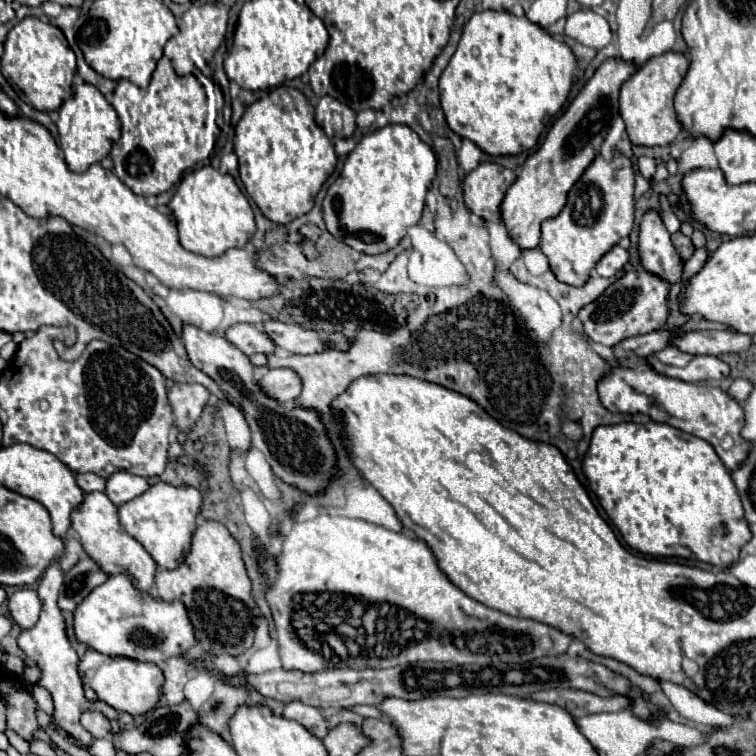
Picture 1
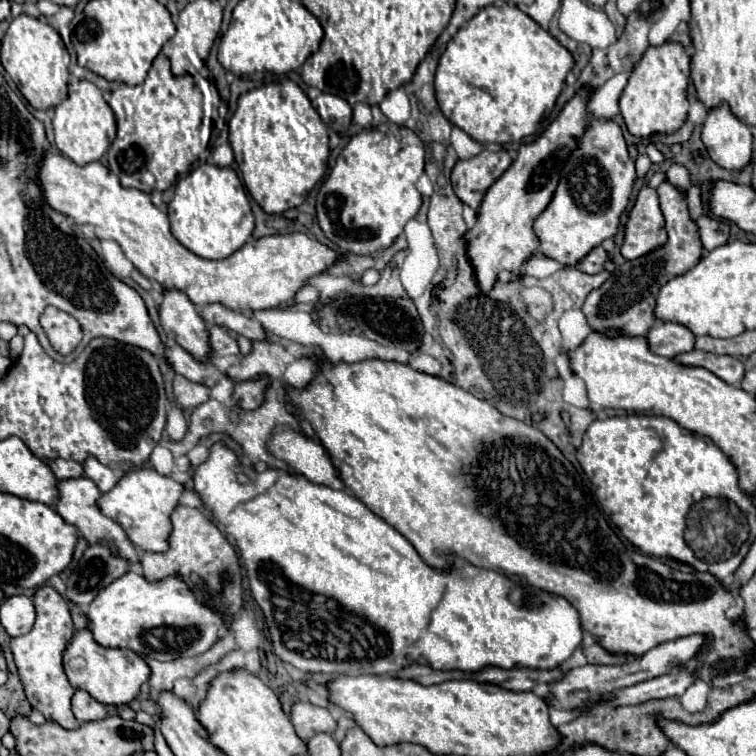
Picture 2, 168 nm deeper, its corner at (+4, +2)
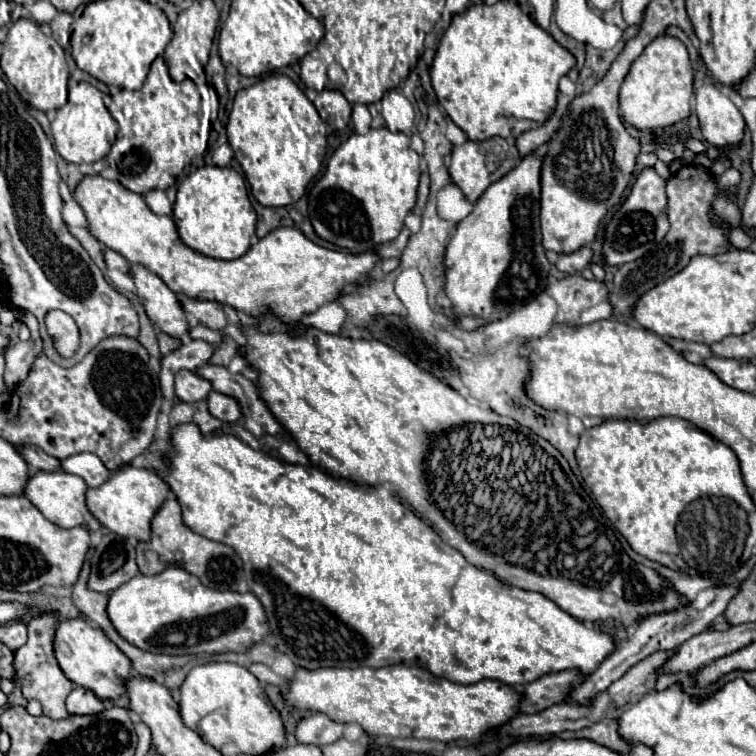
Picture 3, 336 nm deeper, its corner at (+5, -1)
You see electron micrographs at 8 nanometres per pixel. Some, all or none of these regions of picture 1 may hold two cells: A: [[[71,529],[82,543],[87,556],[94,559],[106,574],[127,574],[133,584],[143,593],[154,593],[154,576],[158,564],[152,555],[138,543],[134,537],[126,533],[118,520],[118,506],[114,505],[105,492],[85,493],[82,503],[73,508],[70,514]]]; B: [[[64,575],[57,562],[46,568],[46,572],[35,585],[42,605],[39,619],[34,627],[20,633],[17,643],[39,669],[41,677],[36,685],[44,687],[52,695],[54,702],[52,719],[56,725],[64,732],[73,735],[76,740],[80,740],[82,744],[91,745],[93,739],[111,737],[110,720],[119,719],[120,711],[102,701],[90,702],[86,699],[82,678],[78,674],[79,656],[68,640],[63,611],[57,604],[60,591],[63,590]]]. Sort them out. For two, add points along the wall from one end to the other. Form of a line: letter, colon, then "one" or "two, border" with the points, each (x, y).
A: one
B: two, border (109, 720), (96, 709), (86, 709), (79, 716), (81, 725), (93, 738)

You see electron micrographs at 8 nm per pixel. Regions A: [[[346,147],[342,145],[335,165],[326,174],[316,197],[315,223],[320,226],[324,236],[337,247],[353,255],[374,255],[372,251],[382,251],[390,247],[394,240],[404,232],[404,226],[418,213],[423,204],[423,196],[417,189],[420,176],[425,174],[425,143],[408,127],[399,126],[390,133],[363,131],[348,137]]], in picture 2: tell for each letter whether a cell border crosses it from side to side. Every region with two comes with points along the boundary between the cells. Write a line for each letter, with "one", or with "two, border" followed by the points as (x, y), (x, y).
A: one

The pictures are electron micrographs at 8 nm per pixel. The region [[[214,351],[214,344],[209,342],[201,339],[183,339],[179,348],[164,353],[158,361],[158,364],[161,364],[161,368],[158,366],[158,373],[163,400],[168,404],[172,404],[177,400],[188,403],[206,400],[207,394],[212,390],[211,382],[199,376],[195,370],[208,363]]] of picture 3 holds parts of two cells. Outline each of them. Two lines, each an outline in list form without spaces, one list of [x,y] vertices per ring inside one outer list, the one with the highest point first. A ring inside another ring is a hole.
[[[183,339],[179,348],[172,352],[164,353],[158,361],[160,387],[165,402],[172,404],[176,399],[174,391],[175,374],[181,369],[196,370],[209,362],[209,358],[215,351],[214,344],[197,339]]]
[[[181,369],[175,374],[174,391],[178,401],[193,403],[206,400],[211,390],[211,382],[199,376],[195,370]]]

